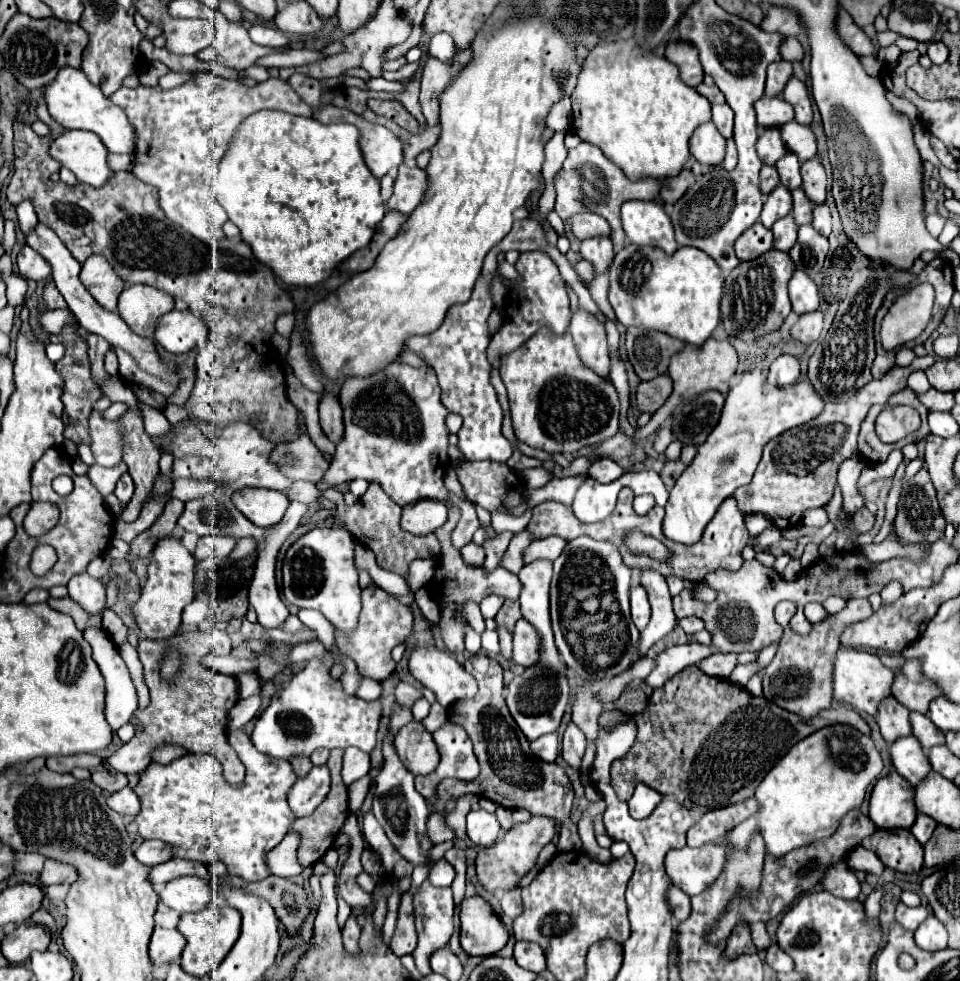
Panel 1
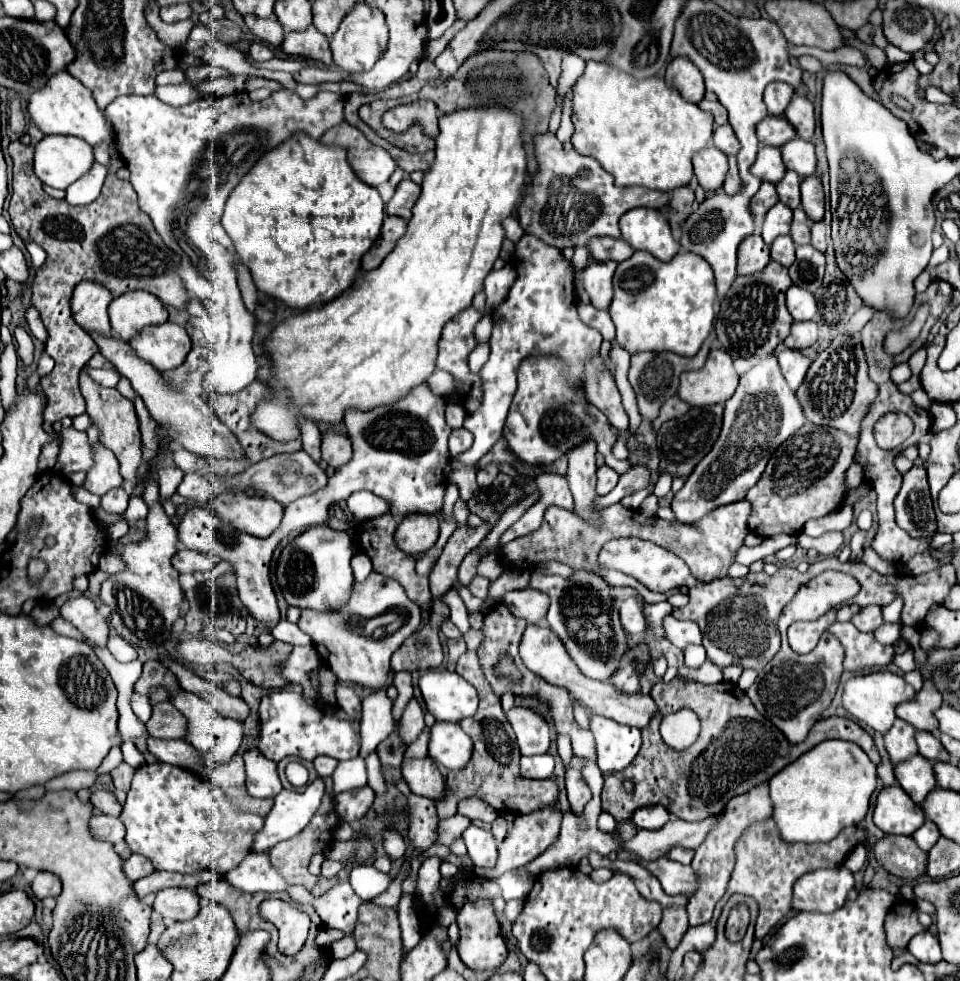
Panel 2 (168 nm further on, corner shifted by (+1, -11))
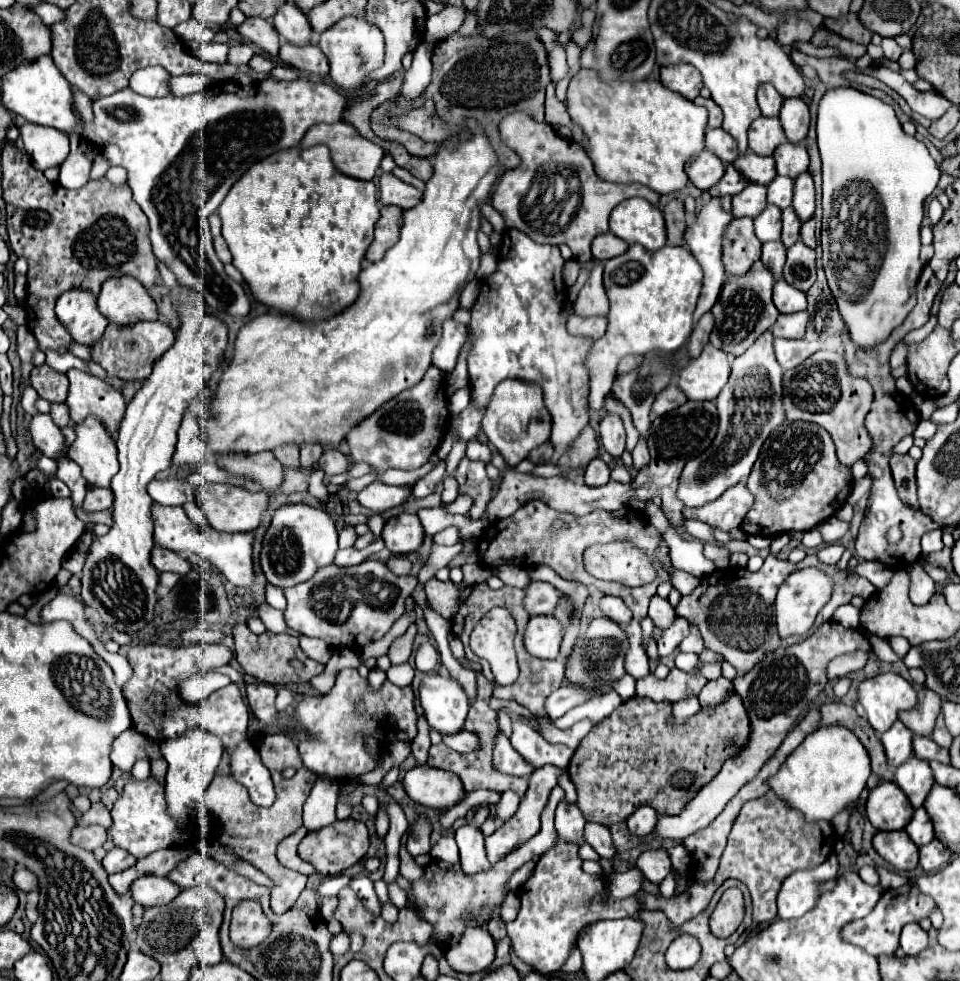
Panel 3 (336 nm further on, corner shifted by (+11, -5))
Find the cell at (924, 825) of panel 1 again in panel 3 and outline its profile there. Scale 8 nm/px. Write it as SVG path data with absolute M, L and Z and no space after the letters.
M917 808L911 822L905 826L905 832L909 834L909 838L917 844L917 846L925 846L929 844L935 834L933 834L933 822L929 818L929 814L925 812L925 808Z

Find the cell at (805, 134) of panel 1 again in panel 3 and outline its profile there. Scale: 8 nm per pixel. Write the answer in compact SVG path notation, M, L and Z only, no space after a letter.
M785 142L783 146L779 146L775 150L773 158L775 158L777 174L789 176L793 180L799 174L807 172L807 166L809 166L809 154L807 154L803 144L789 144L789 142Z

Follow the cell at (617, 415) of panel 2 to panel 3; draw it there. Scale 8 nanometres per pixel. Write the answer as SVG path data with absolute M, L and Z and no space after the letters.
M607 414L601 420L599 434L601 434L601 444L605 446L605 450L613 458L619 458L623 454L623 450L625 450L625 428L623 428L623 422L619 418L615 418L613 414Z

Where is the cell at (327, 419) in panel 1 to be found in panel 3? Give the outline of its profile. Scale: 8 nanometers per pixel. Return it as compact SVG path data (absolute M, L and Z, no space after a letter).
M325 450L321 460L319 460L319 468L327 476L335 476L335 474L347 472L349 470L349 462L347 462L347 458L339 450Z

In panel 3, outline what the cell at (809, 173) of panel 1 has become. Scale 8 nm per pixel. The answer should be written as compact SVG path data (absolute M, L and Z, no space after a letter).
M809 172L799 174L795 178L795 196L793 196L793 210L801 218L801 222L809 220L815 212L815 186Z

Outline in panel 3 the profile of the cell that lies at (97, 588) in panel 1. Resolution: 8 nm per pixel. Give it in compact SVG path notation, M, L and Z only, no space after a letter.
M57 594L49 604L43 606L41 610L41 624L49 624L49 622L57 622L57 620L65 620L73 626L73 630L87 638L87 642L97 648L99 640L95 630L91 628L91 624L87 622L85 614L83 614L83 602L77 600L75 596L65 596L65 594Z

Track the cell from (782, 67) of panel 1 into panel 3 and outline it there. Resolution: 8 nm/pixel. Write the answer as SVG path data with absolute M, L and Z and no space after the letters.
M761 84L757 90L757 102L763 116L777 116L783 104L783 96L771 84Z

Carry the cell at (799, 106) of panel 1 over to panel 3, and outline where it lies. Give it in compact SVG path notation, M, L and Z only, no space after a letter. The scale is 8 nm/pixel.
M787 98L783 102L779 120L789 142L799 144L801 140L805 140L809 132L809 124L811 124L811 114L807 104L801 98Z

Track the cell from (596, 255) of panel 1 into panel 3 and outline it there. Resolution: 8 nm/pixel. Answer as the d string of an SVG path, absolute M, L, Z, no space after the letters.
M597 264L589 272L589 280L581 288L577 300L573 302L573 312L581 318L591 318L591 316L603 316L607 318L609 314L609 300L603 288L603 266Z

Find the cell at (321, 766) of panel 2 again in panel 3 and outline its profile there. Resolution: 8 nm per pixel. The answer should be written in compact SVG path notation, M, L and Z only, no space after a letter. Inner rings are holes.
M357 668L341 670L335 686L325 696L303 698L295 706L293 726L301 726L313 740L299 742L299 754L303 766L317 776L329 778L357 778L365 772L371 772L377 764L371 752L365 746L365 736L375 738L384 750L385 745L393 740L411 742L417 734L417 714L415 714L415 692L411 686L397 688L389 680L381 684L381 688L373 690L367 678L359 676ZM365 704L365 714L357 714L357 706ZM389 726L393 732L389 732Z

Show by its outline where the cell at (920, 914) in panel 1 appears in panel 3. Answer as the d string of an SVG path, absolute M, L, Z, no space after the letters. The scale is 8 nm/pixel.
M907 882L907 884L899 886L897 890L885 890L869 916L865 916L861 920L853 920L841 928L841 938L843 938L843 942L855 944L873 956L883 956L883 954L895 956L895 950L899 948L901 928L909 922L919 922L923 918L929 918L929 914L935 908L937 908L937 904L933 898L923 894L915 882Z

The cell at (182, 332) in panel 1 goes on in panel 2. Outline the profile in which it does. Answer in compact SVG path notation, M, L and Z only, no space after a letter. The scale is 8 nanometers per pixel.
M173 322L147 326L129 344L139 358L153 364L159 372L181 366L191 350L191 338L185 328Z

